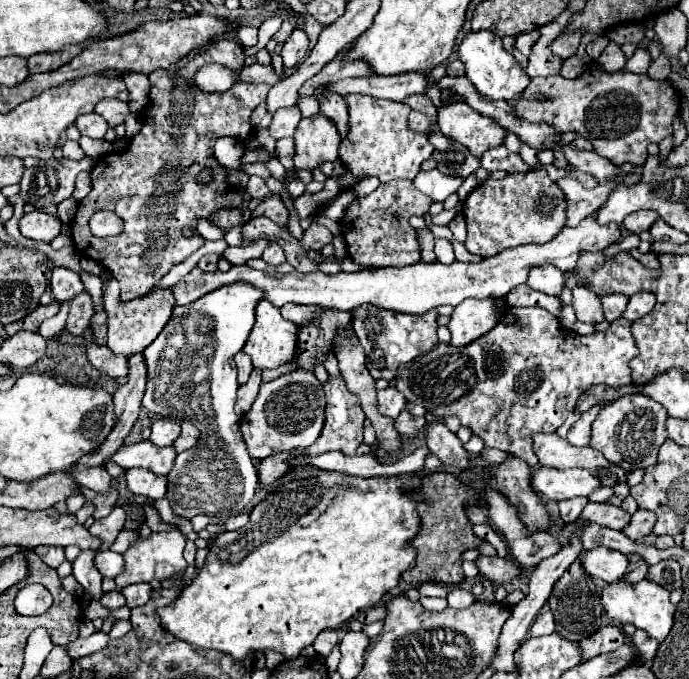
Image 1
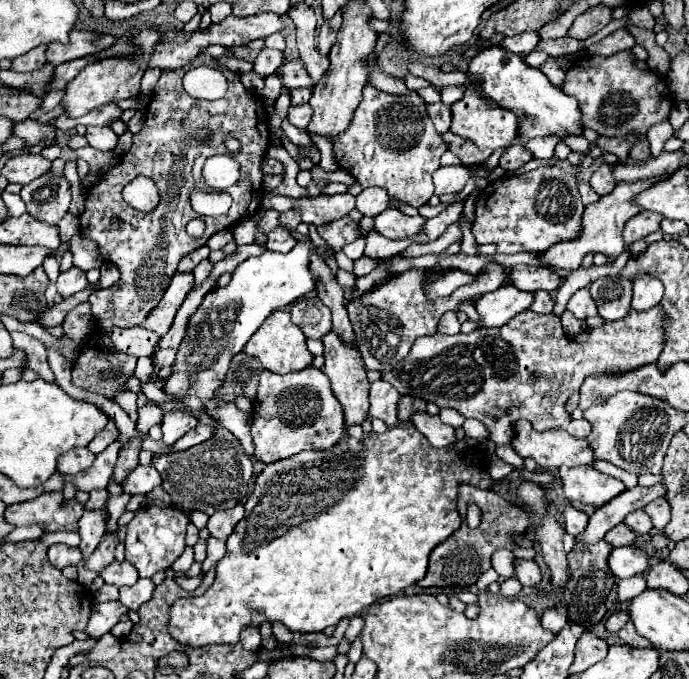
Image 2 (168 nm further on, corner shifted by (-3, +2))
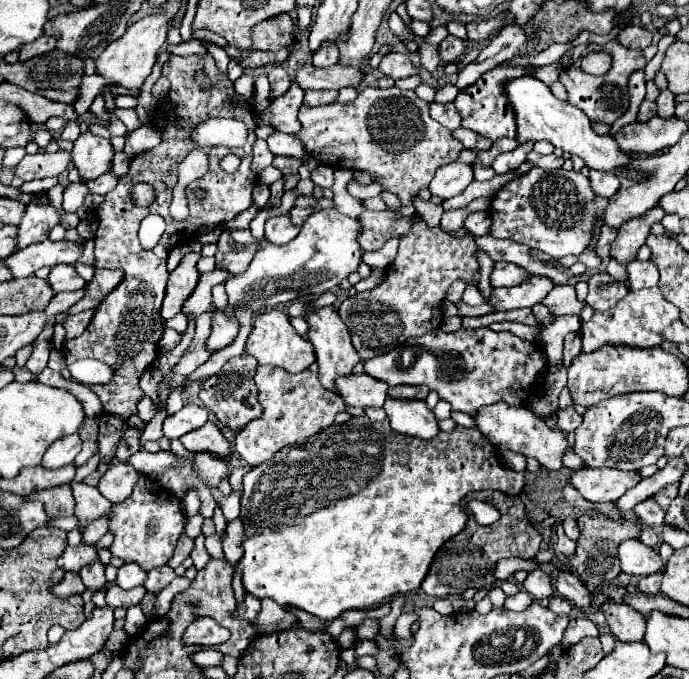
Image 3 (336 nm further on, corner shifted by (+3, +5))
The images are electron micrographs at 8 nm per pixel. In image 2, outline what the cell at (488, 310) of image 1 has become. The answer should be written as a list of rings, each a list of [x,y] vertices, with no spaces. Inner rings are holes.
[[[501,286],[493,292],[483,294],[475,302],[475,310],[479,314],[479,320],[465,320],[461,324],[461,332],[469,334],[477,328],[493,328],[493,326],[503,326],[507,324],[517,312],[523,312],[531,306],[533,294],[531,292],[521,292],[515,286]]]

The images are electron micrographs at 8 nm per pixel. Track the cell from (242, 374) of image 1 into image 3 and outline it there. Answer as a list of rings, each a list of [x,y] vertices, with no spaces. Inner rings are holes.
[[[247,353],[233,357],[223,365],[221,373],[217,373],[205,381],[205,385],[199,393],[205,407],[209,411],[213,411],[215,417],[235,433],[241,431],[241,427],[245,427],[249,421],[253,421],[253,417],[261,415],[261,403],[257,399],[257,385],[253,381],[255,367],[257,367],[257,359]]]

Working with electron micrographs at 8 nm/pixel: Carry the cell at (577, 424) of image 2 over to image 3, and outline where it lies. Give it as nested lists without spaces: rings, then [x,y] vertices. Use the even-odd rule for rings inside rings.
[[[573,405],[565,407],[565,409],[557,409],[557,427],[563,431],[563,433],[569,433],[569,431],[575,431],[579,425],[581,425],[583,417],[575,411]]]

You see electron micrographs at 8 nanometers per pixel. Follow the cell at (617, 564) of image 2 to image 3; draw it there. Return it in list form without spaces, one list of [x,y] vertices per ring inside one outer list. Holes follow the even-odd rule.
[[[635,539],[623,541],[619,545],[619,561],[621,561],[623,573],[639,575],[639,577],[653,575],[657,571],[663,571],[663,567],[665,567],[661,555],[655,549],[643,545],[641,541],[635,541]]]

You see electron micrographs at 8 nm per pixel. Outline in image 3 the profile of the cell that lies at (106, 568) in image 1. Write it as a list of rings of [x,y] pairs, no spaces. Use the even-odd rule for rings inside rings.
[[[125,563],[123,567],[119,567],[117,585],[123,589],[133,589],[137,585],[143,585],[145,579],[147,579],[147,573],[141,567],[137,567],[135,563]]]

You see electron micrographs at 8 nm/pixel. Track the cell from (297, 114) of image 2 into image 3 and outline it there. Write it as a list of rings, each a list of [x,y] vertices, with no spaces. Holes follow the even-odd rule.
[[[305,91],[305,103],[309,103],[311,107],[319,107],[337,101],[337,95],[337,91]]]

